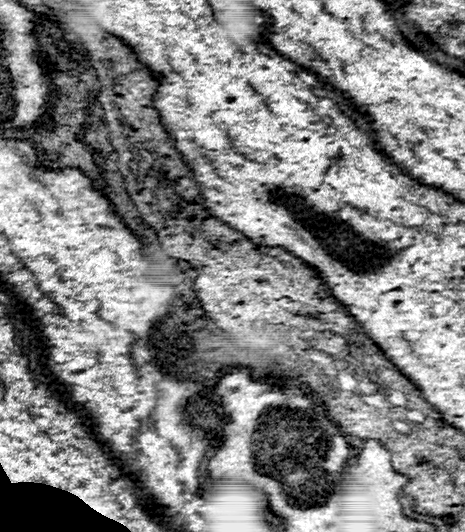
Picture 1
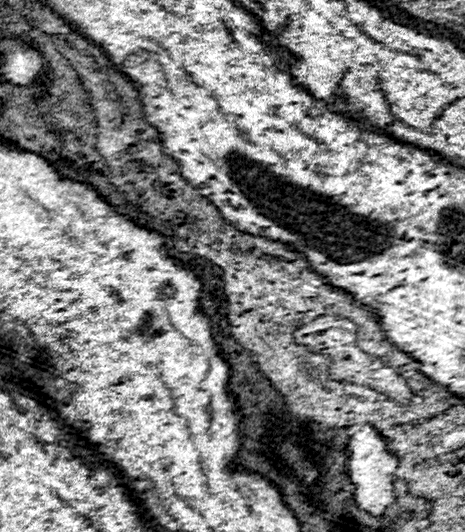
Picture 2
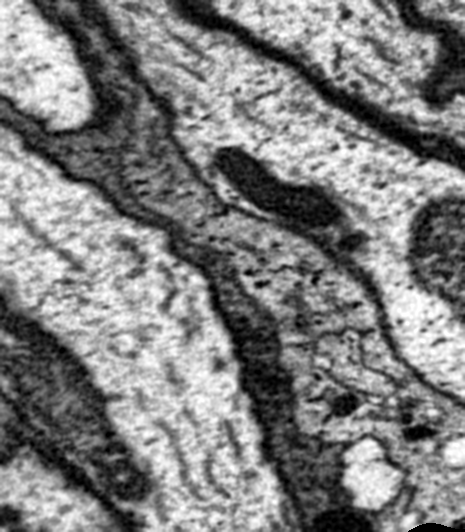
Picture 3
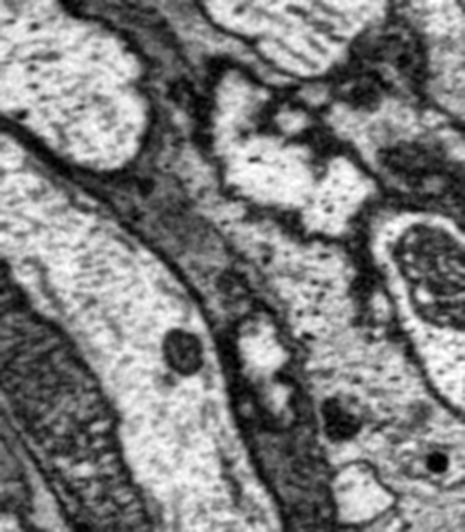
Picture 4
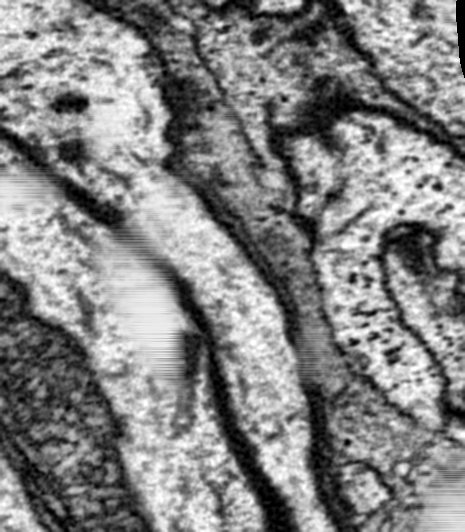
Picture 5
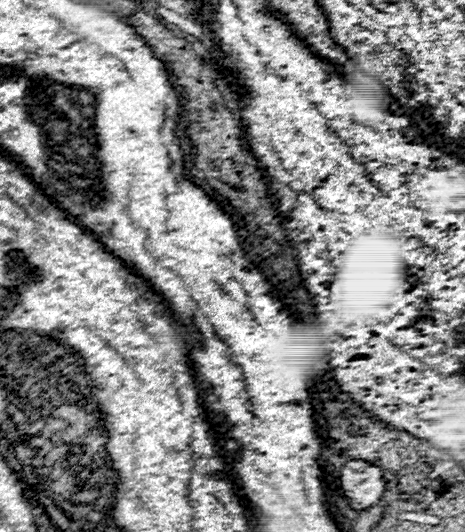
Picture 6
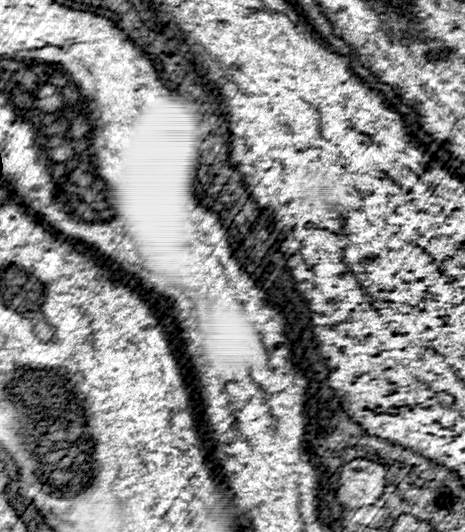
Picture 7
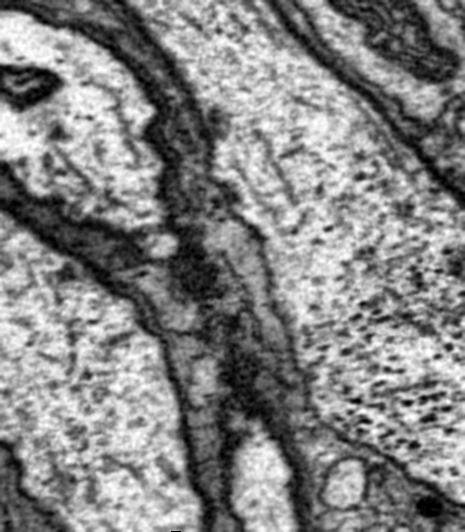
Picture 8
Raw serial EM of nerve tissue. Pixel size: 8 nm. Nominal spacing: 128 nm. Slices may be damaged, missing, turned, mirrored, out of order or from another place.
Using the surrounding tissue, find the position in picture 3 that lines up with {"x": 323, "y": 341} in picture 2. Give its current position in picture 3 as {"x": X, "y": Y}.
{"x": 336, "y": 339}

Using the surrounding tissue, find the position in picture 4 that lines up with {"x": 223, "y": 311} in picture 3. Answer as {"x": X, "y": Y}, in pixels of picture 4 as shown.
{"x": 213, "y": 335}

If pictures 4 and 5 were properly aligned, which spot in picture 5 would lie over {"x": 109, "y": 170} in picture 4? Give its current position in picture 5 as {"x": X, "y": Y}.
{"x": 109, "y": 170}

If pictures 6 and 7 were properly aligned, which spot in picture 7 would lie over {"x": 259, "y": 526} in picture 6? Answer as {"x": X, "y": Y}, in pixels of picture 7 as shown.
{"x": 259, "y": 524}

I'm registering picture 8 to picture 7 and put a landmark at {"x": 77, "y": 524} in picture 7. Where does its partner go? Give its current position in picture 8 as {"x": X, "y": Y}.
{"x": 77, "y": 523}

